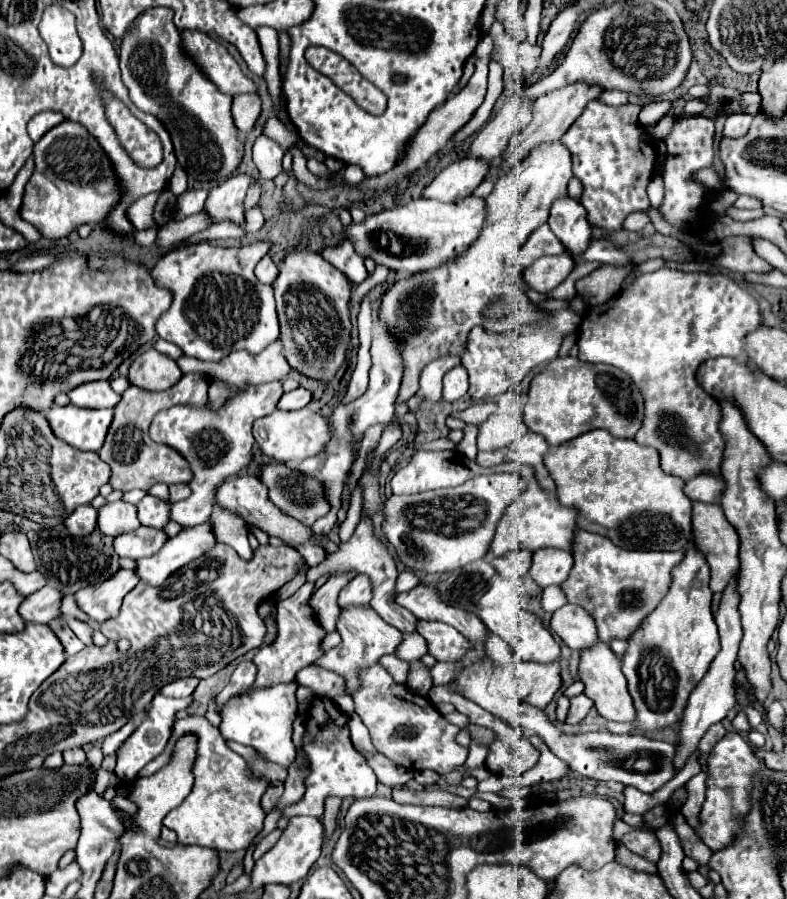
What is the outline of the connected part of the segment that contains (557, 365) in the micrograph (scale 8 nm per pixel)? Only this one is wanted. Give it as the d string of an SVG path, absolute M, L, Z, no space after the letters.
M556 358L540 374L532 378L526 402L526 424L532 432L546 438L546 442L556 448L580 434L596 428L604 428L616 438L634 438L644 420L644 398L632 378L622 370L606 364L588 364L578 358Z

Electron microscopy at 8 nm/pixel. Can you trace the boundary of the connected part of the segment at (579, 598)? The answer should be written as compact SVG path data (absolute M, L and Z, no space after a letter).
M576 530L574 544L574 568L572 578L564 582L562 590L570 604L586 608L600 630L600 640L630 638L640 622L656 608L660 598L668 592L672 582L672 568L682 560L684 550L678 552L646 552L646 550L624 550L610 538Z

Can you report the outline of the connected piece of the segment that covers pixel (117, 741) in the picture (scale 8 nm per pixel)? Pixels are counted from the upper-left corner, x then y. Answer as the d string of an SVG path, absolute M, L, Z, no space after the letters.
M129 721L125 724L121 729L117 732L105 737L103 739L102 752L104 757L111 755L116 752L118 748L124 743L126 738L132 734L132 732L136 729L136 726L133 722Z

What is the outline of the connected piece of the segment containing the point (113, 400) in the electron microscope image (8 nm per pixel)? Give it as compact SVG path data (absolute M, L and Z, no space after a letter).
M108 380L84 382L68 392L72 404L80 408L114 408L120 402L120 394L116 394Z

